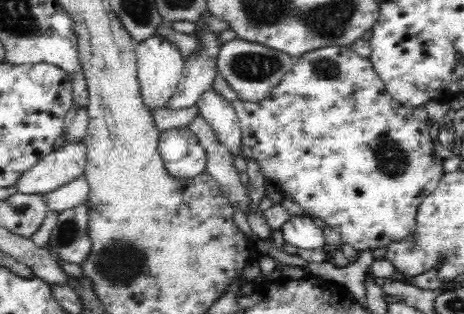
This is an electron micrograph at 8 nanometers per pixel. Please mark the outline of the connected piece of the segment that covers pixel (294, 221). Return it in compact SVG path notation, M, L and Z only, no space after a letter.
M292 216L281 227L286 243L294 245L297 249L323 250L325 235L323 229L305 216Z

